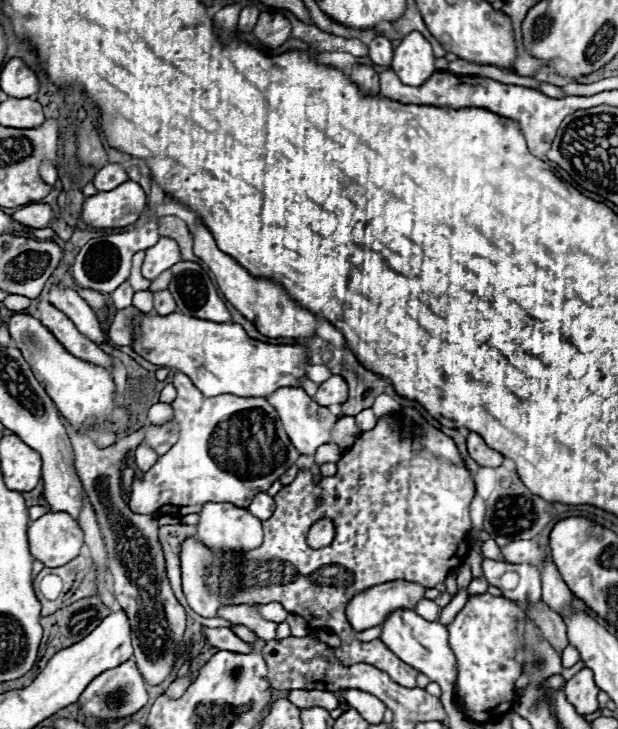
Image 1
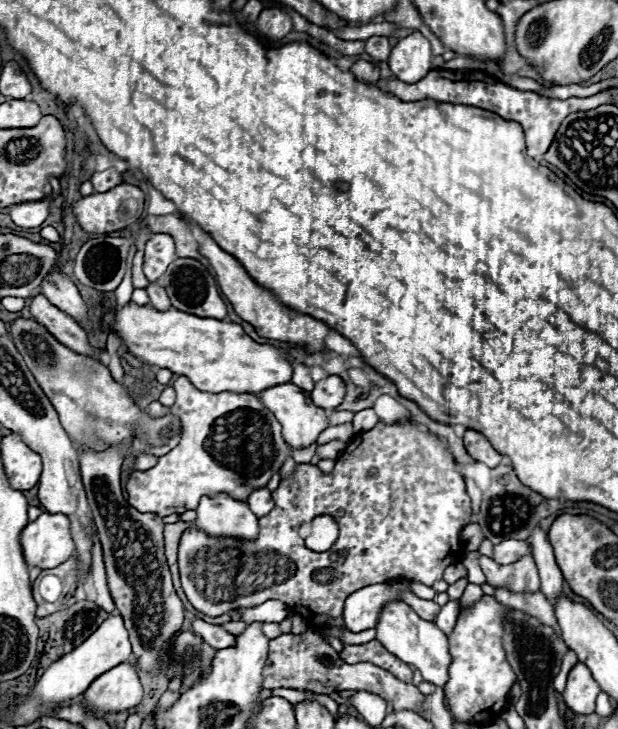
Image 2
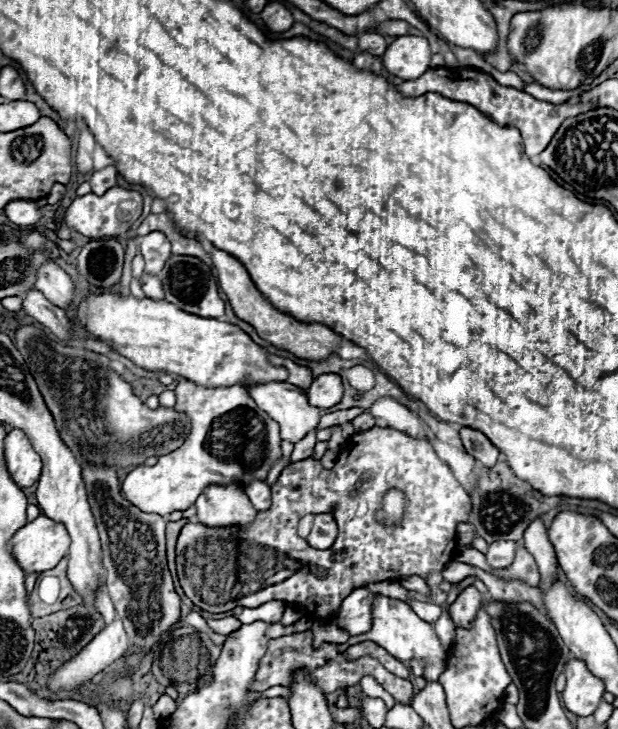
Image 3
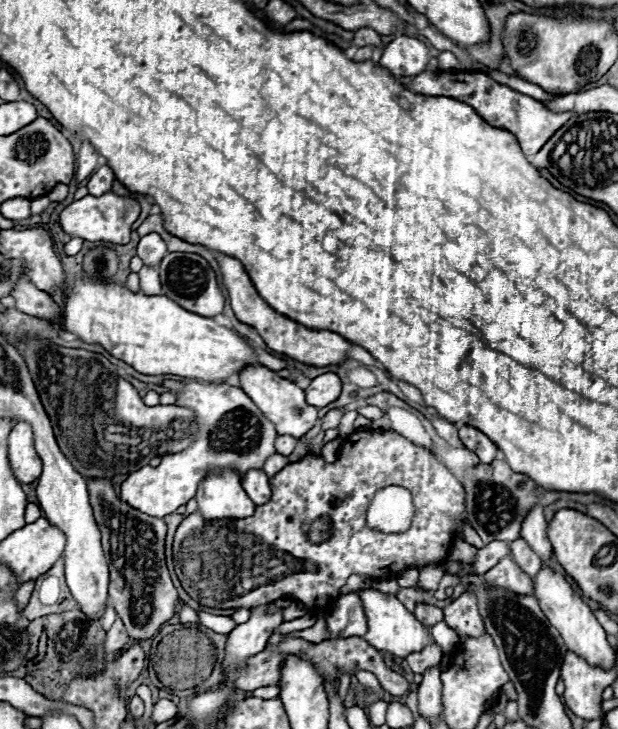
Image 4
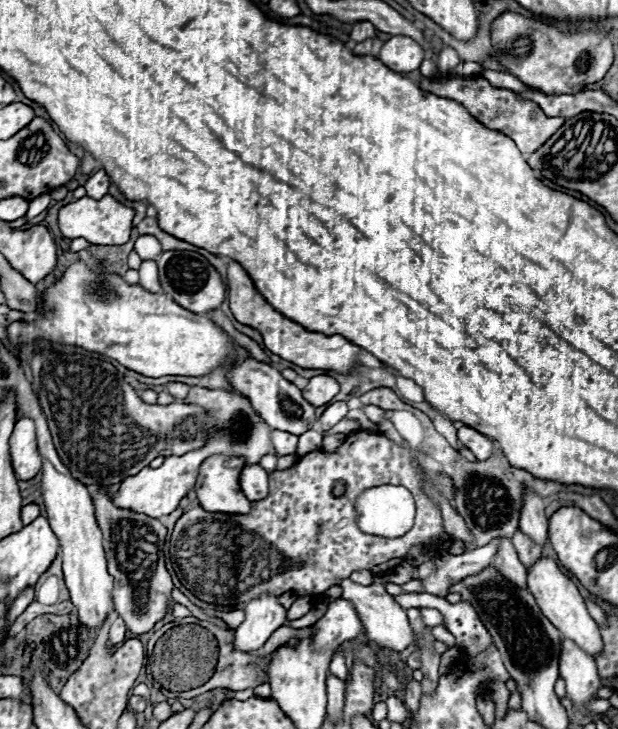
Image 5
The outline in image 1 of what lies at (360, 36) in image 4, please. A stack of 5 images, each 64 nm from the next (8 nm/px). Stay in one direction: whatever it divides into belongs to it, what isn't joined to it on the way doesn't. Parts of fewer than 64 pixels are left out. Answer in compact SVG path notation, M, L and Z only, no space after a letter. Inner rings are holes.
M376 36L372 42L370 42L370 46L368 46L368 50L370 50L370 60L376 64L376 66L390 66L392 64L392 56L394 56L394 48L392 48L392 42L388 40L388 38L384 38L384 36Z

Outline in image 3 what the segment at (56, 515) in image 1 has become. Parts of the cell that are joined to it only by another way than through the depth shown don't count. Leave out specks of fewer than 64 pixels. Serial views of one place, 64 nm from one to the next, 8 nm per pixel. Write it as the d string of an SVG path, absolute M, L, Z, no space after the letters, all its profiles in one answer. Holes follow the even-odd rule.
M40 514L34 522L28 522L24 528L20 528L12 536L10 548L12 548L12 554L16 556L18 564L22 566L22 570L26 574L30 574L30 572L44 572L44 570L54 568L66 556L66 552L70 548L70 536L68 536L66 526L62 522L56 522L56 520Z

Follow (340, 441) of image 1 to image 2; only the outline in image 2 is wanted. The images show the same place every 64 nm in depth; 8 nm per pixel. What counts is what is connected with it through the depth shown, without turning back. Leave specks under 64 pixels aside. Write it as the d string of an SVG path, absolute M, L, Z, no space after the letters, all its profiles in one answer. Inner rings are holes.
M344 422L344 424L338 424L338 426L330 426L320 434L318 438L318 444L325 444L332 440L342 440L342 442L350 442L352 438L356 436L354 428L352 428L352 422Z

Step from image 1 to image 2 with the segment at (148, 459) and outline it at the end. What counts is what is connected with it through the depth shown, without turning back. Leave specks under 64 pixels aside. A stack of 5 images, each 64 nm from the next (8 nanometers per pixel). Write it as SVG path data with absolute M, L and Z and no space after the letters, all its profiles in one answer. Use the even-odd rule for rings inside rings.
M140 452L138 458L136 458L136 464L134 464L134 470L148 470L156 464L156 456L154 454L146 454L146 452Z

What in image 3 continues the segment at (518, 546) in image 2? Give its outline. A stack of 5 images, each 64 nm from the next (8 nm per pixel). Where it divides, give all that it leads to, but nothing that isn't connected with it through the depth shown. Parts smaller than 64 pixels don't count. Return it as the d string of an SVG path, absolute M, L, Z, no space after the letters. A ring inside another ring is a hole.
M498 540L494 544L490 544L488 552L486 552L486 560L492 568L506 568L512 564L514 556L518 550L518 542L514 540Z

